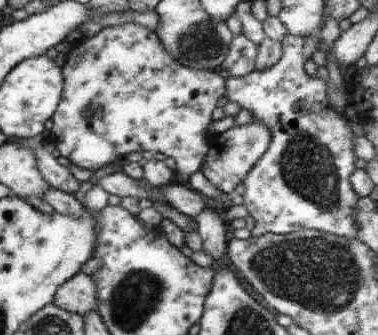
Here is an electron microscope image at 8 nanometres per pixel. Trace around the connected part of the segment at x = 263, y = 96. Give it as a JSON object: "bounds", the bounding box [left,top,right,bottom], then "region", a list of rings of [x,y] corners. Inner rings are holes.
{"bounds":[225,33,358,239],"region":[[[287,33],[283,40],[280,40],[283,45],[283,54],[271,68],[263,69],[262,71],[251,71],[249,74],[242,76],[241,78],[229,77],[226,80],[226,93],[225,96],[231,103],[237,103],[242,109],[248,110],[255,121],[260,121],[270,130],[271,140],[268,144],[265,154],[255,163],[255,166],[247,173],[244,178],[245,192],[243,197],[243,206],[247,208],[249,214],[253,216],[255,220],[255,227],[251,230],[253,237],[260,237],[265,233],[275,233],[278,235],[286,235],[289,233],[294,233],[300,229],[315,229],[321,231],[322,233],[329,233],[337,235],[338,237],[343,237],[346,239],[357,239],[356,234],[358,233],[358,224],[356,221],[356,202],[358,199],[358,194],[355,189],[351,186],[350,176],[353,174],[355,168],[355,161],[357,157],[355,156],[355,151],[353,151],[353,146],[355,146],[356,135],[351,131],[349,127],[349,120],[346,115],[341,112],[337,112],[331,109],[329,101],[327,100],[327,82],[311,77],[305,72],[303,65],[307,60],[311,58],[311,55],[316,50],[317,44],[319,42],[319,36],[315,37],[294,37]]]}

